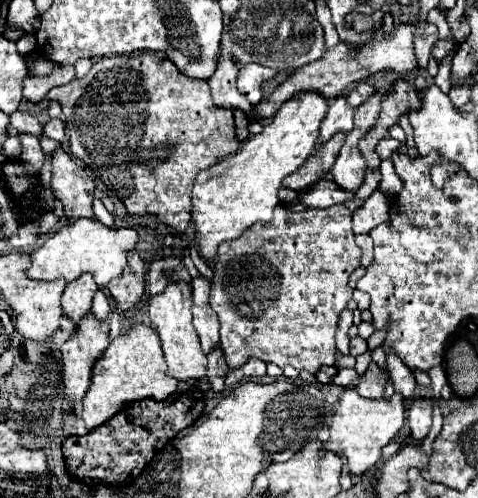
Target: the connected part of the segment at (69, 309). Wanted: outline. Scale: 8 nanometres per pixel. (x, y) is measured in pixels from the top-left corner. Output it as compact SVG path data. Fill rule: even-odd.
M88 273L82 275L80 279L72 281L66 287L66 291L62 295L62 307L74 325L78 325L80 319L90 311L92 297L96 291L98 291L98 285L94 283L94 279Z

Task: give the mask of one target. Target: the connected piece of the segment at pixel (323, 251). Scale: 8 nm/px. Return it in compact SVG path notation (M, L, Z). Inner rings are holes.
M280 203L270 223L254 223L242 237L222 243L214 261L210 305L222 325L220 347L228 367L238 369L250 359L262 359L280 369L292 365L316 375L322 365L334 365L338 317L352 299L348 277L360 267L360 255L352 233L352 211L344 205L292 213Z

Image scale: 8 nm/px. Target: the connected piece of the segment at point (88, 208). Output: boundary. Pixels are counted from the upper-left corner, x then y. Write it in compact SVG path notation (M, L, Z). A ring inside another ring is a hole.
M60 147L56 153L54 153L54 159L52 159L52 193L54 197L64 205L64 217L68 221L76 221L80 217L88 217L88 219L98 219L92 211L92 201L94 201L94 181L92 177L86 173L84 167L80 167L82 163L74 163L74 159Z

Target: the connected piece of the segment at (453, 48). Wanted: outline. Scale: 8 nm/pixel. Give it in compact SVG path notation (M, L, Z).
M450 33L446 39L440 39L440 41L436 41L436 43L434 43L434 47L432 47L430 55L436 59L436 63L442 63L442 59L444 59L444 57L458 53L458 49L460 49L460 43L458 43L458 41L454 39L454 35Z

